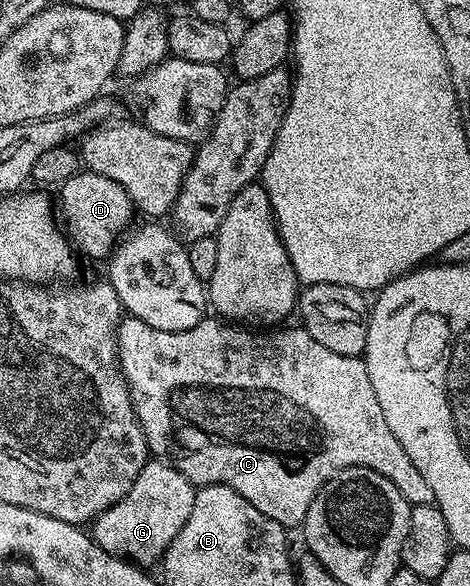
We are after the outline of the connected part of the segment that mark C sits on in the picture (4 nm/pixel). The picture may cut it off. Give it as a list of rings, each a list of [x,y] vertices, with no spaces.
[[[127,316],[120,321],[117,331],[117,345],[119,347],[119,369],[123,371],[123,379],[127,381],[127,391],[131,393],[131,403],[133,412],[137,416],[140,426],[143,428],[143,435],[147,441],[148,451],[160,459],[166,460],[172,466],[176,466],[192,486],[228,486],[237,491],[257,512],[265,512],[269,520],[277,520],[285,528],[302,527],[305,516],[309,512],[309,504],[313,504],[313,496],[323,487],[327,481],[337,472],[341,472],[346,466],[364,466],[373,468],[381,472],[405,496],[405,500],[412,506],[420,506],[432,501],[431,489],[425,481],[425,476],[417,472],[417,467],[413,465],[413,460],[405,456],[405,448],[389,432],[389,424],[385,424],[385,412],[381,412],[381,404],[377,404],[377,392],[373,392],[373,383],[369,380],[367,363],[362,357],[353,355],[342,355],[333,352],[330,348],[325,348],[319,344],[304,328],[297,330],[281,330],[275,328],[270,331],[271,335],[266,338],[263,334],[251,328],[240,328],[235,324],[228,324],[215,316],[204,317],[193,328],[185,332],[161,332],[157,328],[149,328],[141,320]]]

